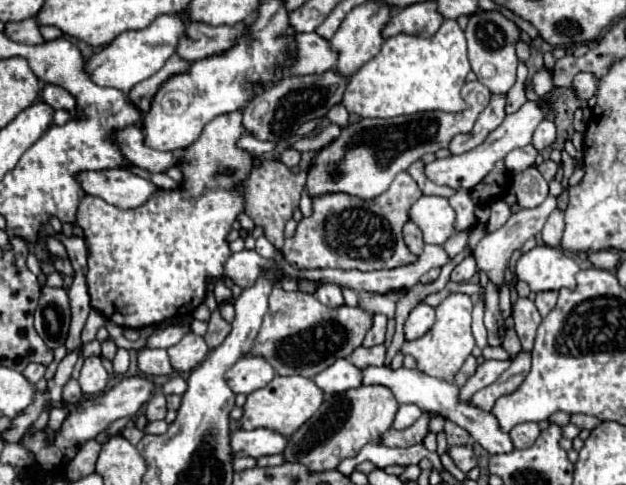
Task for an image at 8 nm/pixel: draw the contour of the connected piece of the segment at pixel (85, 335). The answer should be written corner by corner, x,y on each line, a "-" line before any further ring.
92,309
90,317
88,317
86,325
84,325
84,331
82,331
82,343
88,343
88,341
96,339
96,333
98,333
98,329
102,325
106,325
106,317
98,309

